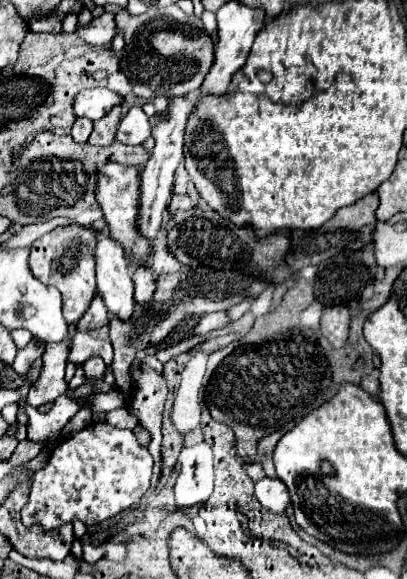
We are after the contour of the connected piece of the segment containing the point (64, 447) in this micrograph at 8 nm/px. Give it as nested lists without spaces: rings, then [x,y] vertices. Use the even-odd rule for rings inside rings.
[[[97,422],[89,424],[75,436],[59,442],[49,456],[49,462],[45,468],[35,472],[31,494],[27,506],[21,510],[21,518],[25,526],[31,524],[41,524],[45,530],[53,530],[59,524],[73,522],[79,518],[83,524],[99,524],[103,520],[113,518],[125,508],[131,508],[141,500],[141,496],[149,490],[149,478],[151,478],[151,468],[153,468],[153,458],[149,456],[147,448],[143,448],[135,434],[131,430],[119,430],[107,422]]]

